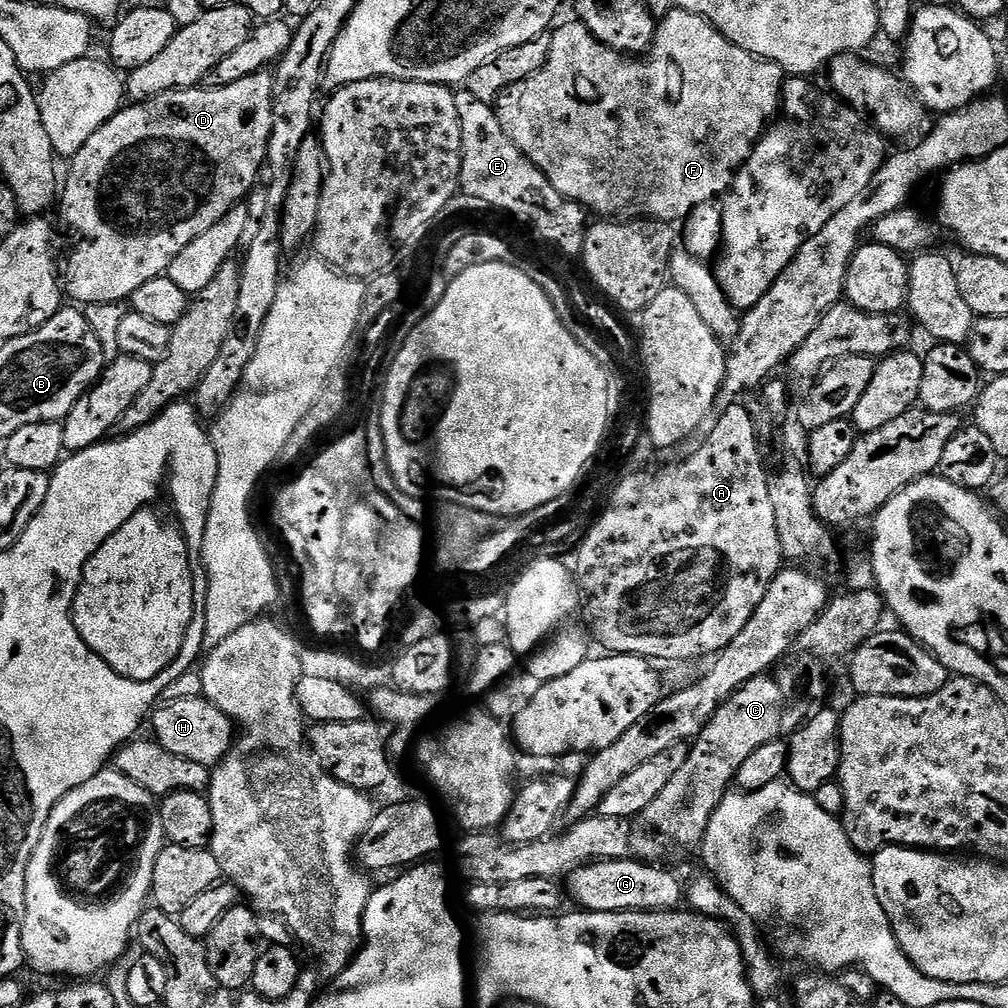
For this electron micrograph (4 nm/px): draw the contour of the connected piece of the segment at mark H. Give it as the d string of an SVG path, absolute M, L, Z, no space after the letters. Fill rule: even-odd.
M203 695L184 696L181 700L170 701L164 709L162 708L151 713L150 728L152 724L153 730L156 731L154 733L156 743L170 750L170 754L178 754L178 758L190 758L190 762L199 762L201 766L206 766L211 770L231 752L234 743L234 736L232 737L234 722L218 705L205 700Z

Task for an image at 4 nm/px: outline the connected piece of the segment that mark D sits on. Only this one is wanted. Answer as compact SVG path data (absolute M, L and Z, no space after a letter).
M265 70L250 74L250 78L242 78L238 82L229 84L216 84L209 86L197 86L195 88L178 88L174 92L158 94L148 100L129 103L121 107L120 111L106 122L92 135L90 142L78 150L76 156L71 157L68 168L68 177L63 177L62 191L58 196L58 208L64 211L64 220L80 235L80 241L76 244L76 249L72 252L72 257L68 260L68 284L66 280L66 292L73 296L75 303L80 306L87 306L94 302L124 302L138 290L138 286L150 282L154 278L165 275L170 266L170 262L198 234L206 234L214 222L218 222L229 210L237 207L257 187L256 175L262 172L267 158L267 146L270 142L270 134L274 126L272 117L272 78L273 73Z

